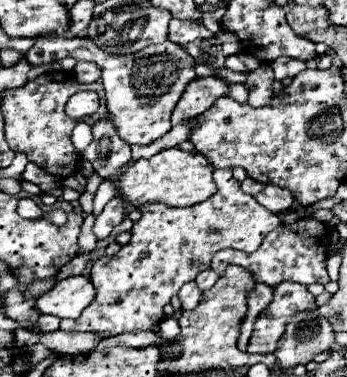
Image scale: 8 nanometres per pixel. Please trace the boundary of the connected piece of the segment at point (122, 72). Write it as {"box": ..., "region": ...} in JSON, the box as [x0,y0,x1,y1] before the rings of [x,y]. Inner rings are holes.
{"box":[26,37,196,145],"region":[[[38,37],[34,47],[26,53],[26,61],[30,65],[54,63],[64,57],[76,57],[80,61],[94,61],[102,69],[102,83],[106,91],[106,107],[110,111],[110,119],[122,139],[134,145],[150,145],[152,141],[166,135],[170,125],[170,115],[182,97],[186,85],[196,79],[194,59],[182,51],[176,43],[164,41],[154,47],[146,47],[146,51],[138,51],[138,55],[110,55],[94,45],[92,39],[46,39]]]}

